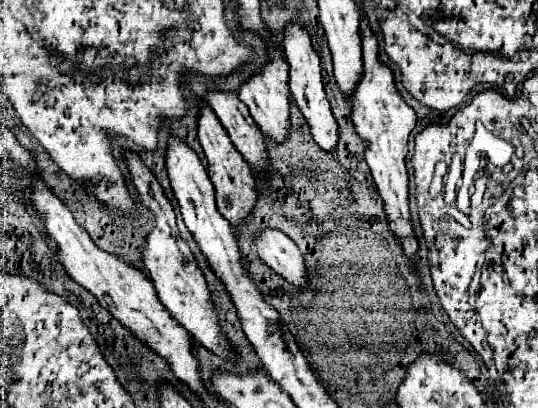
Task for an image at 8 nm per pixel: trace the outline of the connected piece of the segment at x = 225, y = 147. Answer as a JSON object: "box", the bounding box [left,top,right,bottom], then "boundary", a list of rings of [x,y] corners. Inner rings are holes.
{"box":[198,108,258,228],"boundary":[[[202,108],[202,114],[198,118],[198,138],[200,138],[200,144],[202,144],[206,160],[208,160],[208,176],[214,184],[214,190],[216,190],[216,206],[218,206],[220,214],[234,228],[240,228],[242,222],[254,210],[254,200],[258,200],[254,174],[252,174],[250,166],[246,166],[246,162],[238,154],[238,150],[234,150],[234,144],[226,136],[224,126],[218,122],[218,118],[214,116],[214,112],[210,108]],[[226,198],[230,198],[230,204]]]}

